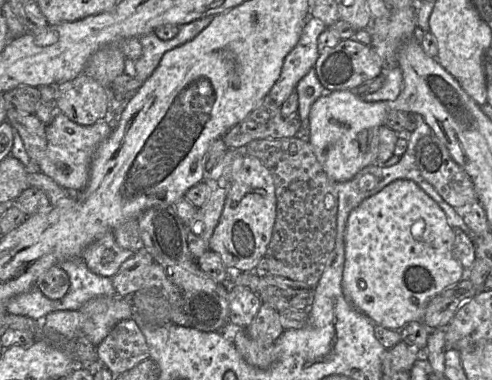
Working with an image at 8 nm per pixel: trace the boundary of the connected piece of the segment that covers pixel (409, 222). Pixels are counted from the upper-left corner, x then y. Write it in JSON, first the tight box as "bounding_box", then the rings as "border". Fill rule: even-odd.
{"bounding_box":[342,179,467,329],"border":[[[397,179],[392,181],[376,194],[364,199],[348,216],[344,237],[342,277],[342,288],[346,300],[354,308],[371,318],[376,324],[385,328],[402,329],[409,322],[423,322],[426,306],[430,299],[445,288],[464,278],[464,271],[467,271],[456,258],[456,254],[454,253],[454,242],[455,235],[453,228],[448,224],[444,212],[429,195],[427,195],[413,180]]]}

